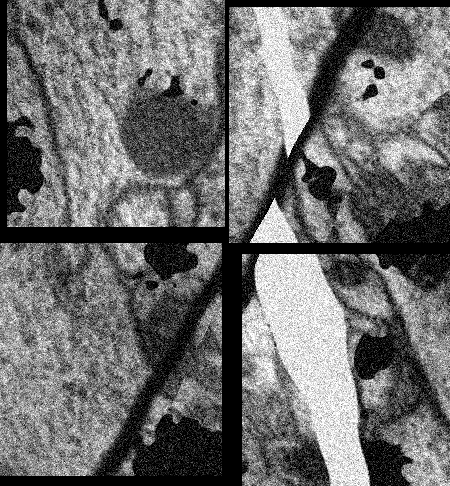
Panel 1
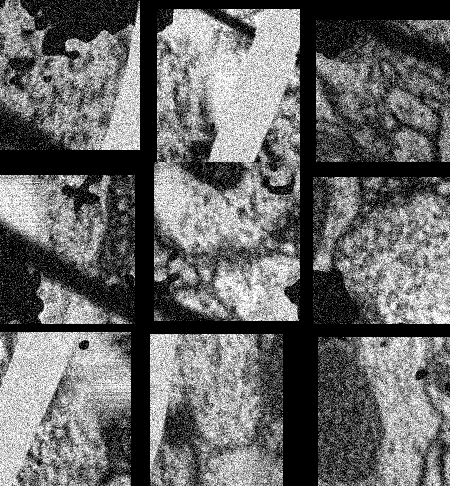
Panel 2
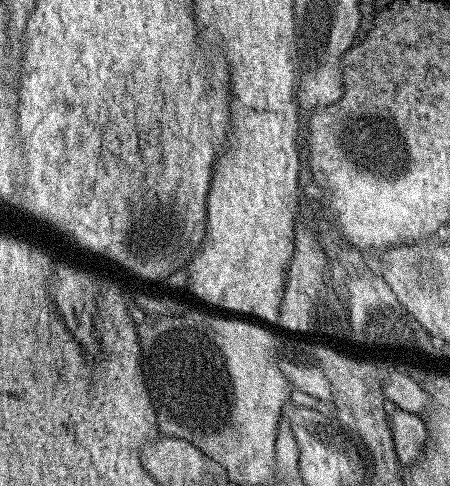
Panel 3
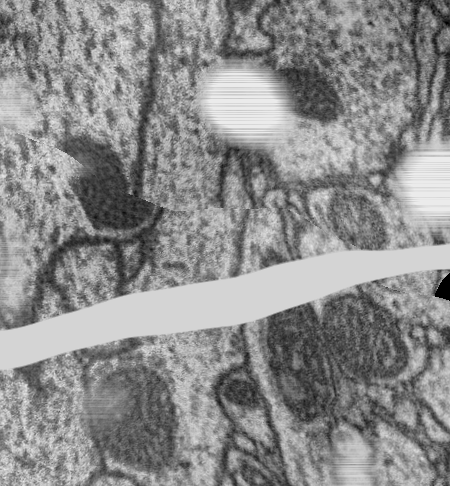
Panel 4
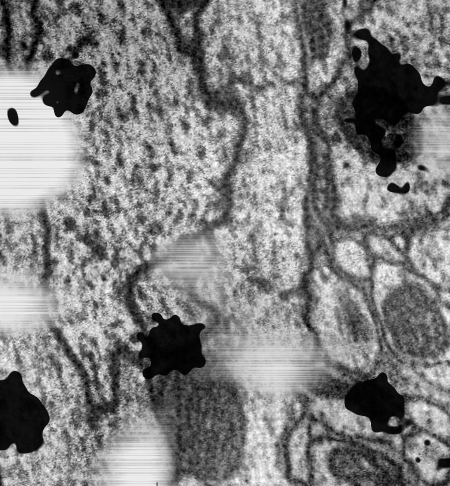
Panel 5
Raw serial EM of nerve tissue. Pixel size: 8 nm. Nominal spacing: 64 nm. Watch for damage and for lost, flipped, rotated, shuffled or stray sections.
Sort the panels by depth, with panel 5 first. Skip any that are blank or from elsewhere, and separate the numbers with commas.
5, 2, 3, 4, 1

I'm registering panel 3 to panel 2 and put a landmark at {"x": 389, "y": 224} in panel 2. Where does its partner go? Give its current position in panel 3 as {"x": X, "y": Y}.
{"x": 395, "y": 33}

